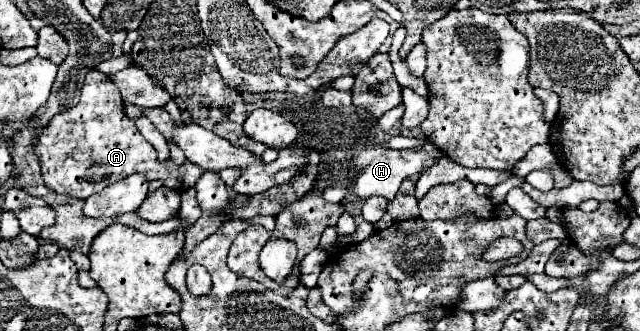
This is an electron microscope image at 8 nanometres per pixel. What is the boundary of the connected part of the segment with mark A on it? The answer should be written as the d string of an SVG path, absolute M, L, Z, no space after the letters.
M92 70L86 76L78 106L54 116L34 148L42 164L42 178L46 180L46 186L58 194L68 194L80 200L102 192L106 186L124 180L130 174L144 174L148 180L162 180L166 188L182 192L192 188L204 172L190 162L182 166L176 166L172 160L160 162L154 146L138 132L134 120L124 116L122 96L116 84L98 70Z

